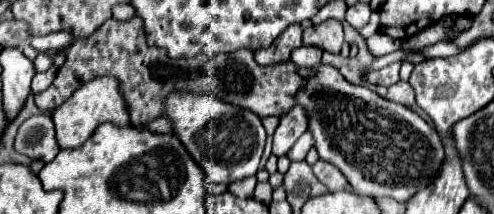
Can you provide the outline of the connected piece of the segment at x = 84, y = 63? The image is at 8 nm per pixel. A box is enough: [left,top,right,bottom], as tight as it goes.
[35,16,305,126]

